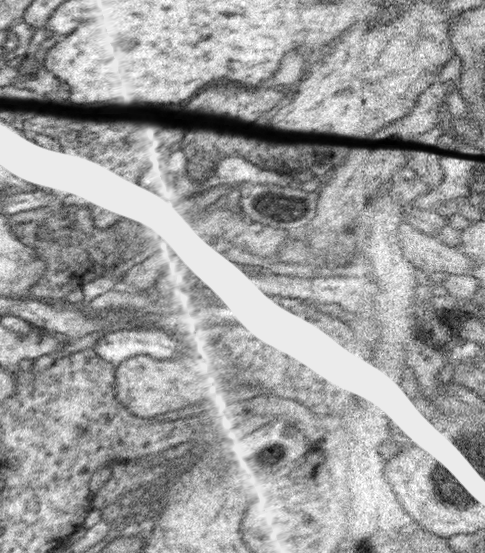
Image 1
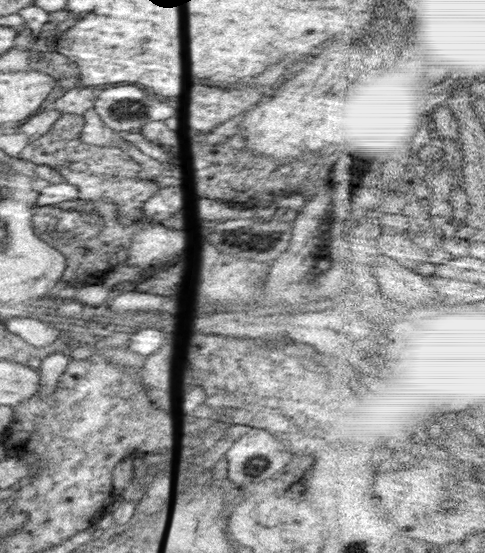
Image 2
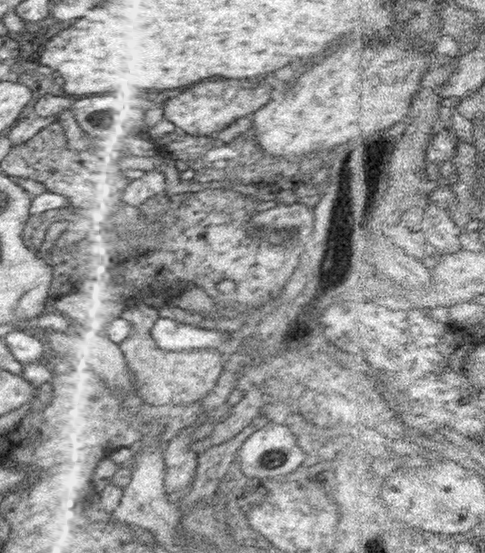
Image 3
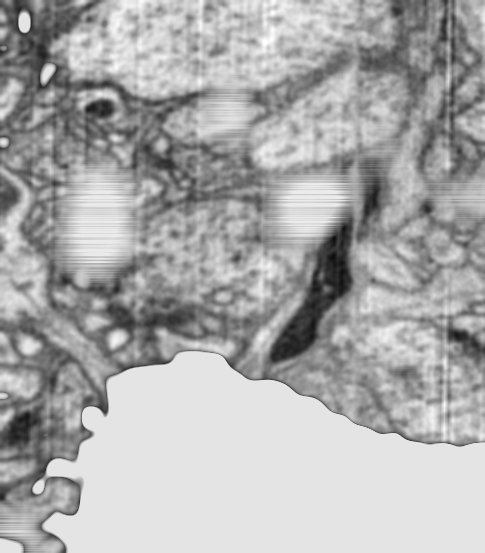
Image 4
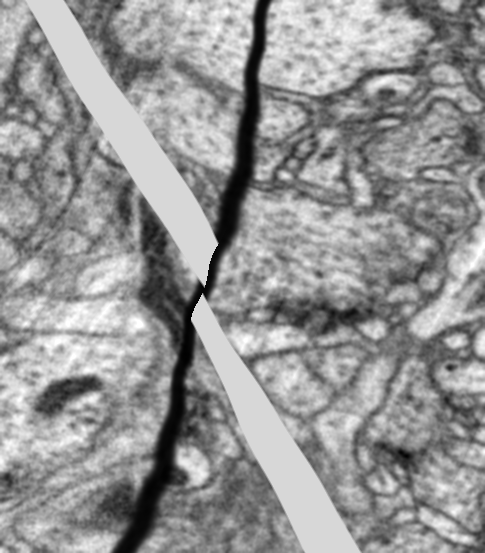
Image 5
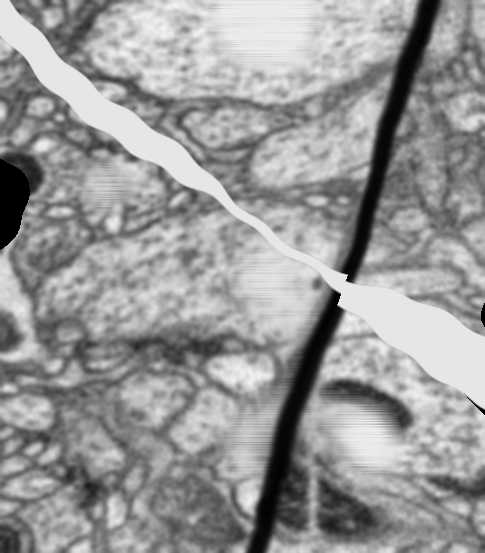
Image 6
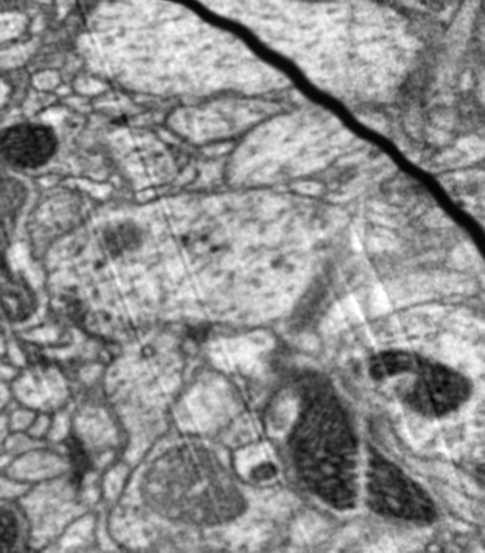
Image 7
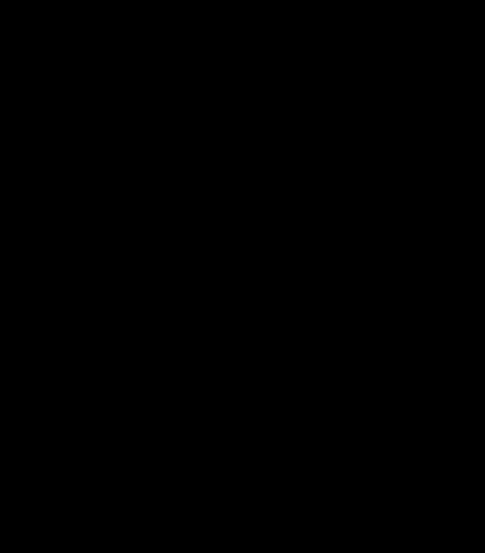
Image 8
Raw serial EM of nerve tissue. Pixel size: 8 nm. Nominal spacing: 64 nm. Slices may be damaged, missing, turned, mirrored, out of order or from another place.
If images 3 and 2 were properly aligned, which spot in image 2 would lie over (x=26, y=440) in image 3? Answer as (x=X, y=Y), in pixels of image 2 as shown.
(x=45, y=431)

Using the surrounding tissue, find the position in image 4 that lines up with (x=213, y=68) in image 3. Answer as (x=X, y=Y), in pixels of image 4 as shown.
(x=211, y=77)

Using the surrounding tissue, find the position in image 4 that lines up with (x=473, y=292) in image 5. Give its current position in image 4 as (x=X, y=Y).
(x=17, y=302)

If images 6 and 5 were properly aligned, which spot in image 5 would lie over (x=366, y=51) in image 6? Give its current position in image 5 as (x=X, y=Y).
(x=192, y=56)

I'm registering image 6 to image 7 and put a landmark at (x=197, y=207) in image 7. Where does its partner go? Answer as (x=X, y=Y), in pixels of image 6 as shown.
(x=193, y=226)

